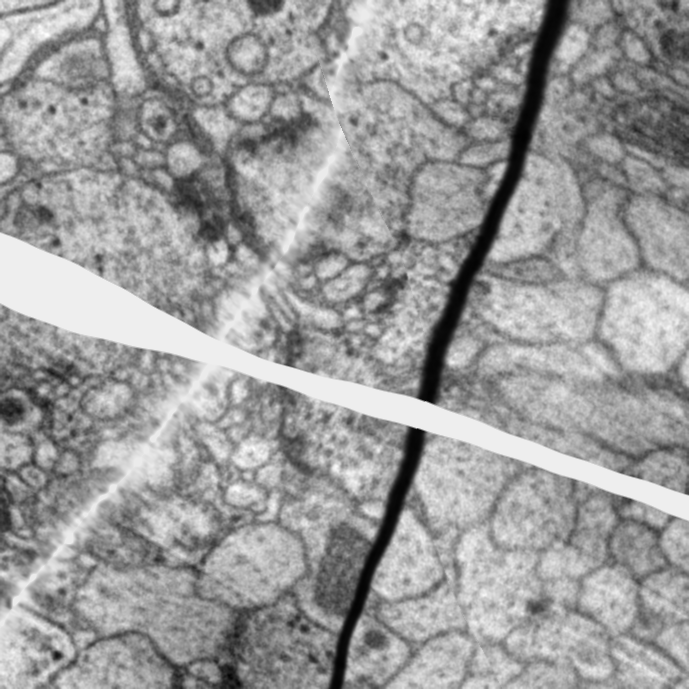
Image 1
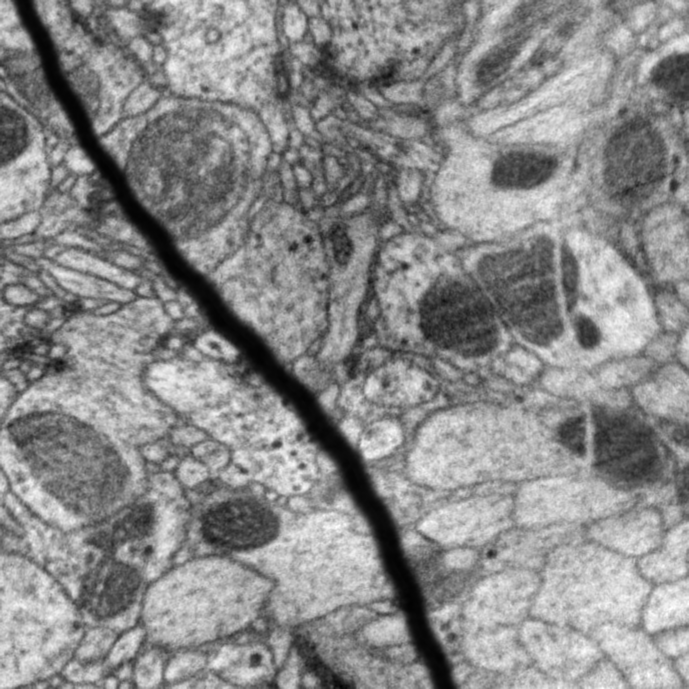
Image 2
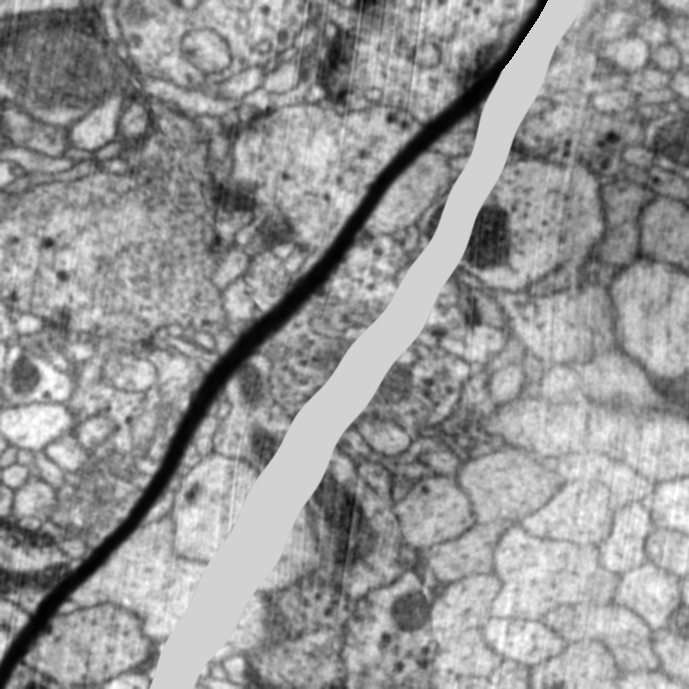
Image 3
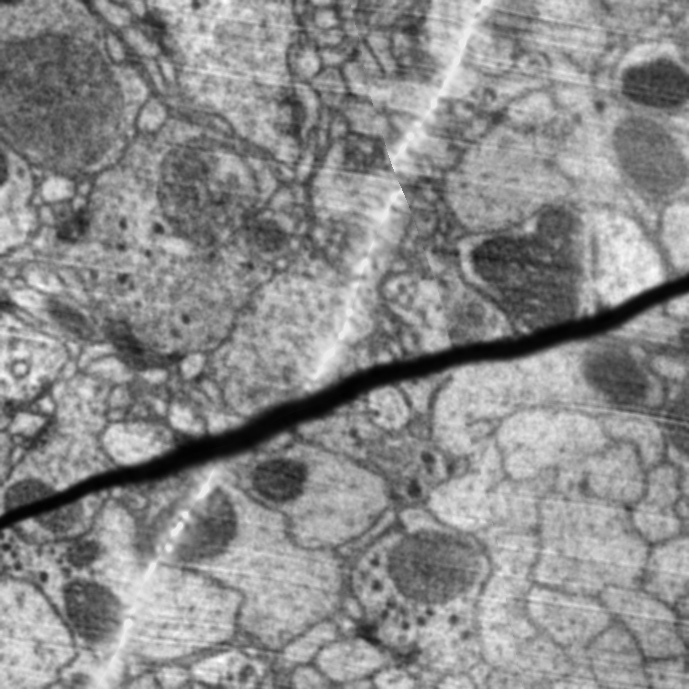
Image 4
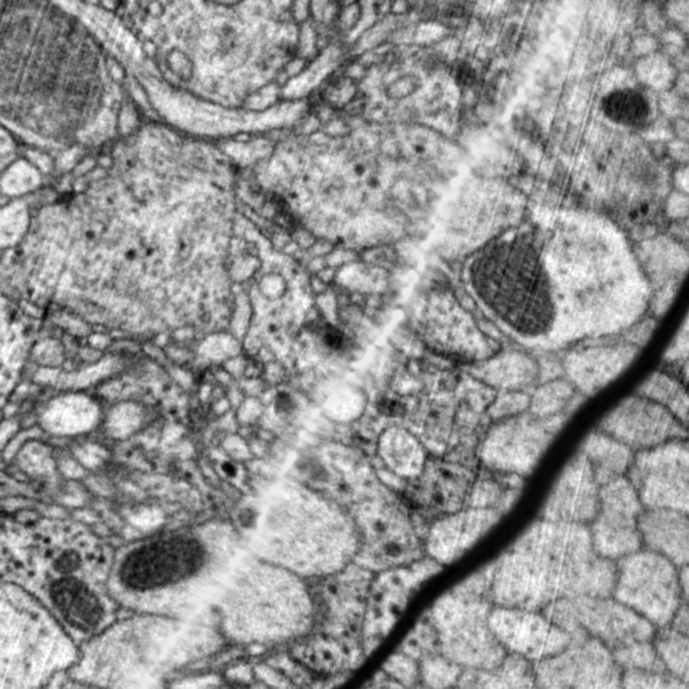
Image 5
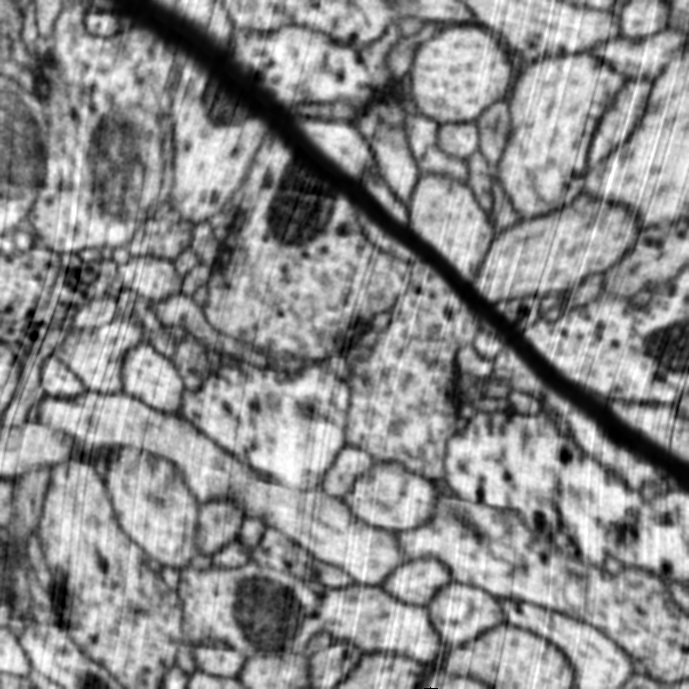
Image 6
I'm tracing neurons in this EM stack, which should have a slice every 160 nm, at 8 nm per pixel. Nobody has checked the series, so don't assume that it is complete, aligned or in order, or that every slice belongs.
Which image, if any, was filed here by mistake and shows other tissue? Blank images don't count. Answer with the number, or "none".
6

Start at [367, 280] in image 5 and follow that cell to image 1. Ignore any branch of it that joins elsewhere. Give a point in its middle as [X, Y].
[346, 288]

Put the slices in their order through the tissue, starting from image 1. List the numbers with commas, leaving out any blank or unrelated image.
1, 3, 5, 4, 2

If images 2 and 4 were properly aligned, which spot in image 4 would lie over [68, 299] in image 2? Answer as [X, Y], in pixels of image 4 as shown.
[64, 346]

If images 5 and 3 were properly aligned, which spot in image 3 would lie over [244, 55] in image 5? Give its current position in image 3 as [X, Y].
[252, 16]

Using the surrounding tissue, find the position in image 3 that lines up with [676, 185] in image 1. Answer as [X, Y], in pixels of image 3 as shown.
[682, 189]

